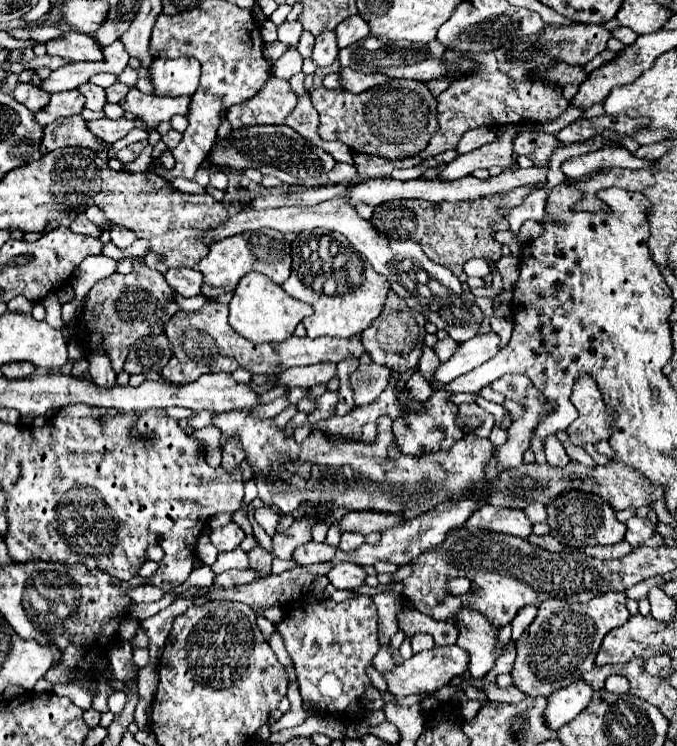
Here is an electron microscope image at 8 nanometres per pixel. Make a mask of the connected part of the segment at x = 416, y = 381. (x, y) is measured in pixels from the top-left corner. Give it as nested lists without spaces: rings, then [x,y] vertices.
[[[418,371],[410,377],[406,383],[406,387],[410,392],[409,397],[421,403],[427,401],[427,399],[433,395],[433,390],[429,383],[427,383]]]

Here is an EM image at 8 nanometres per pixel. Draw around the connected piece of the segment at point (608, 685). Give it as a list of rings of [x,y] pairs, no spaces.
[[[609,675],[609,679],[605,681],[605,689],[611,693],[627,693],[629,681],[622,675]]]

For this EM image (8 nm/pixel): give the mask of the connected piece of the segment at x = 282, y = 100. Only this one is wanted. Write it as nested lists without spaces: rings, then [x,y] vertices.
[[[271,77],[253,99],[241,105],[233,105],[227,111],[227,121],[233,129],[253,125],[279,125],[285,123],[295,105],[297,97],[293,95],[289,81]]]

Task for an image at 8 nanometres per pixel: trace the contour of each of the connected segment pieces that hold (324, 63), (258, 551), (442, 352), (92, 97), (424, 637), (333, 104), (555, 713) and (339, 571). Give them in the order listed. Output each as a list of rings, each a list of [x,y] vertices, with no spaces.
[[[323,31],[315,41],[311,59],[319,69],[325,69],[325,67],[333,65],[333,61],[337,59],[337,53],[339,53],[339,47],[337,47],[337,41],[335,41],[335,33]]]
[[[255,545],[251,551],[249,551],[249,565],[255,569],[255,571],[261,571],[265,575],[271,573],[271,555],[261,547],[261,545]]]
[[[445,337],[443,341],[439,341],[435,347],[433,347],[433,351],[439,355],[439,359],[441,361],[445,361],[445,359],[449,359],[451,355],[453,355],[453,351],[459,347],[459,343],[455,343],[453,339],[449,339],[449,337]]]
[[[83,83],[81,87],[77,87],[81,91],[81,95],[85,95],[85,107],[93,109],[93,111],[101,111],[105,101],[105,89],[93,83]]]
[[[417,633],[411,637],[411,647],[413,647],[413,653],[419,653],[423,649],[431,649],[435,643],[433,643],[433,637],[427,635],[427,633]]]
[[[393,79],[381,87],[353,95],[349,91],[331,91],[317,87],[311,91],[311,103],[319,113],[319,137],[343,141],[353,151],[379,155],[391,161],[419,155],[429,137],[437,131],[437,101],[427,85],[411,79]]]
[[[579,679],[577,683],[571,683],[569,687],[563,687],[561,691],[555,691],[549,695],[549,705],[545,709],[545,721],[551,729],[559,729],[561,725],[569,723],[577,713],[585,709],[593,695],[593,687]]]
[[[337,563],[329,573],[327,573],[329,581],[337,587],[337,589],[359,589],[361,585],[365,585],[365,569],[357,567],[355,563]]]

